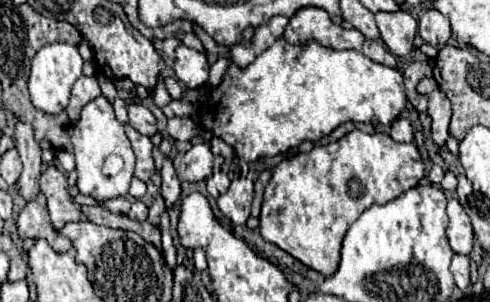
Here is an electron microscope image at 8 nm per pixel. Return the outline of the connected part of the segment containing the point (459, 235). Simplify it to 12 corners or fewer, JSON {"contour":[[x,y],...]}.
{"contour":[[448,201],[446,235],[454,253],[472,251],[470,217],[458,203]]}

